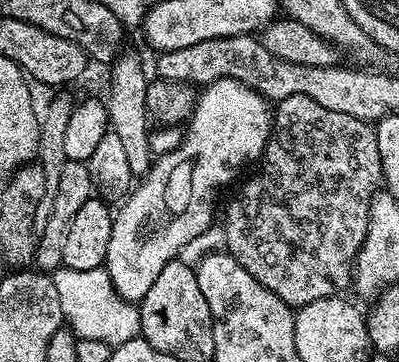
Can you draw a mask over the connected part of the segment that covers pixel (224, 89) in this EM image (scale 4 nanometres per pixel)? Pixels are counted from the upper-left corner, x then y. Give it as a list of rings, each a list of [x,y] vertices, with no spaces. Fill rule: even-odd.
[[[220,79],[214,81],[211,85],[205,86],[199,92],[198,105],[194,108],[194,114],[191,115],[188,124],[185,126],[182,142],[174,151],[168,151],[167,154],[159,156],[153,162],[146,176],[141,178],[133,186],[132,192],[121,202],[122,205],[116,209],[114,213],[114,222],[112,223],[112,239],[108,239],[108,255],[106,256],[106,264],[104,266],[107,275],[110,277],[110,282],[114,284],[114,290],[117,291],[119,297],[123,301],[131,303],[140,303],[144,299],[144,295],[148,295],[148,287],[152,287],[152,283],[156,283],[156,275],[160,275],[160,271],[164,271],[164,267],[168,262],[175,260],[185,250],[188,243],[192,243],[192,239],[196,239],[196,235],[200,235],[205,229],[211,228],[215,224],[214,221],[214,200],[218,197],[218,192],[245,167],[249,161],[257,162],[259,158],[266,152],[266,140],[270,137],[272,128],[272,105],[265,97],[255,89],[249,89],[246,85],[241,85],[239,81],[232,79]]]

